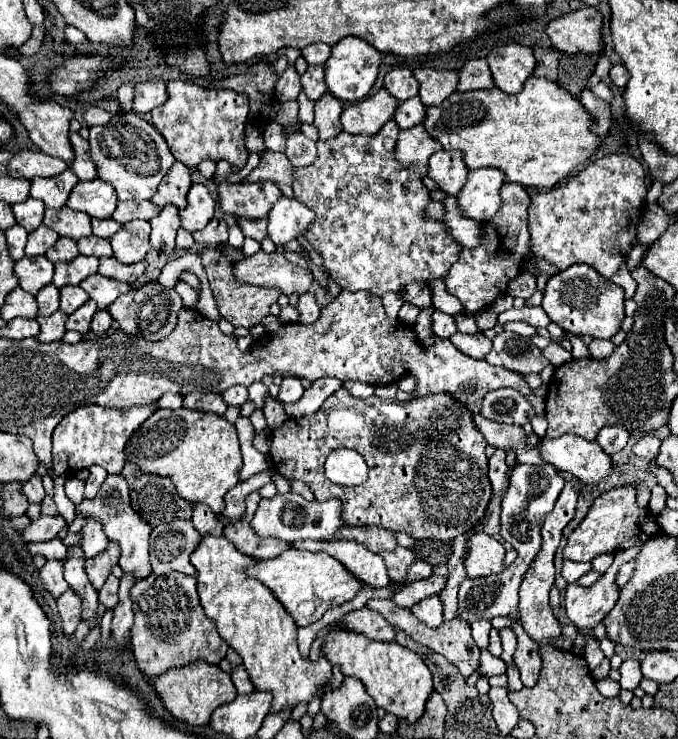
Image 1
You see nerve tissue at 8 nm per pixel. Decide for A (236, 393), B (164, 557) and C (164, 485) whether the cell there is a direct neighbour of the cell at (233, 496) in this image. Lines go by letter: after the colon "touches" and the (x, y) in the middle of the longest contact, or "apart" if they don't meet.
A: apart
B: apart
C: apart

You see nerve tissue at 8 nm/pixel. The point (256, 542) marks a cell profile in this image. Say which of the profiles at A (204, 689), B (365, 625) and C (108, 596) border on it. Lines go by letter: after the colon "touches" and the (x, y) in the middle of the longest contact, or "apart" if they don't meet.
A: apart
B: apart
C: apart

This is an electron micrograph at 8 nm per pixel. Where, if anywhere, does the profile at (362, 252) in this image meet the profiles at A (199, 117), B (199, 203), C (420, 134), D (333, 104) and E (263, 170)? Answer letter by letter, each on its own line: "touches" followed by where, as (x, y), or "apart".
A: apart
B: apart
C: touches (399, 160)
D: touches (330, 138)
E: touches (292, 181)

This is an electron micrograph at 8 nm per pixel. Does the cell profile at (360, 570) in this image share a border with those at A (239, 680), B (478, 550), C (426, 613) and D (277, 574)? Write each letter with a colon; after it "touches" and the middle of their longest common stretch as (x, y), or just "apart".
A: apart
B: apart
C: apart
D: touches (335, 558)

